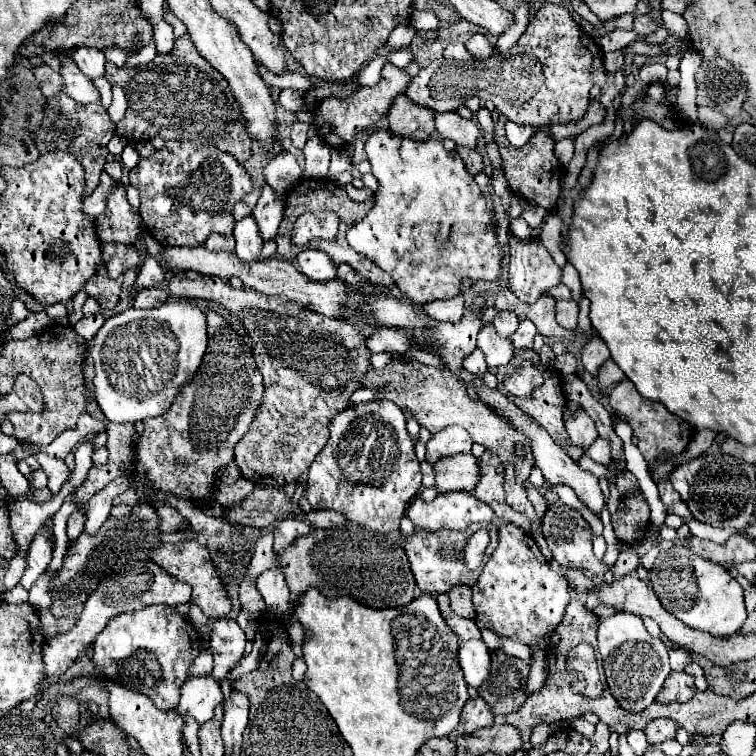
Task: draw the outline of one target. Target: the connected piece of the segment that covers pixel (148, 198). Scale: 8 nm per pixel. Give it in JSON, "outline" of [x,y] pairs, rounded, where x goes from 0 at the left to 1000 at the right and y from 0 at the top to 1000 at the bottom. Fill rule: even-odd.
{"outline":[[[222,185],[214,198],[185,209],[169,241],[185,254],[185,286],[214,325],[265,325],[278,310],[307,312],[307,275],[333,254],[333,235],[302,201],[286,193]]]}

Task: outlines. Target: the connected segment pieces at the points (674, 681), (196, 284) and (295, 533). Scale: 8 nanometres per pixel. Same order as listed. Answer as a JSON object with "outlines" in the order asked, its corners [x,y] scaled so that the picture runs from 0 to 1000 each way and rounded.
{"outlines":[[[[886,889],[881,897],[876,913],[870,915],[868,926],[870,929],[910,929],[921,915],[918,907],[918,894],[902,889]]],[[[254,357],[230,365],[222,373],[222,381],[233,394],[267,394],[296,402],[296,407],[315,418],[315,423],[323,429],[336,455],[336,476],[349,497],[352,516],[331,571],[310,593],[310,608],[317,616],[320,630],[339,643],[402,640],[410,611],[418,606],[426,590],[431,590],[431,577],[437,577],[437,553],[463,537],[463,524],[479,513],[479,495],[487,495],[492,487],[492,466],[484,458],[484,444],[458,423],[447,426],[442,421],[431,421],[429,415],[415,415],[413,410],[394,405],[394,399],[384,399],[381,394],[357,394],[331,381],[307,381],[304,373],[294,368],[272,368],[270,362],[257,362]]],[[[378,685],[365,693],[362,698],[362,730],[378,728],[378,722],[386,722],[397,709],[410,704],[410,693],[405,688],[386,688]]]]}

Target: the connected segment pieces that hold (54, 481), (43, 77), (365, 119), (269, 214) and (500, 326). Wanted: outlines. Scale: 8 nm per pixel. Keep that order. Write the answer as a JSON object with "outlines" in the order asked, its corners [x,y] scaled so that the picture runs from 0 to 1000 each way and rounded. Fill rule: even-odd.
{"outlines":[[[[48,601],[48,608],[50,608],[53,619],[63,627],[63,646],[69,648],[69,653],[74,653],[79,648],[79,643],[85,640],[85,635],[90,632],[87,611],[79,606],[66,606],[61,601]]],[[[56,85],[56,87],[45,90],[45,101],[53,108],[53,116],[56,116],[56,122],[58,122],[61,130],[77,127],[77,124],[85,122],[82,119],[82,101],[77,95],[71,95],[66,87]]],[[[508,85],[508,93],[505,93],[505,103],[497,114],[479,114],[471,119],[468,127],[463,130],[455,130],[455,132],[444,132],[444,130],[429,130],[423,135],[423,151],[429,156],[429,164],[437,169],[437,172],[423,172],[423,180],[431,183],[434,188],[439,188],[439,193],[460,193],[471,185],[471,180],[476,175],[492,175],[497,169],[503,169],[503,164],[508,161],[516,140],[519,140],[519,132],[532,124],[537,119],[537,114],[545,108],[545,101],[537,95],[537,93],[529,93],[524,90],[521,85]]],[[[352,243],[347,249],[344,265],[341,265],[333,286],[339,288],[349,317],[360,317],[365,312],[368,299],[376,291],[376,267],[378,267],[378,259],[365,254],[360,246]]],[[[664,410],[664,413],[659,413],[656,415],[656,421],[651,423],[651,429],[656,431],[656,439],[661,442],[661,444],[677,444],[683,437],[685,437],[685,418],[680,418],[680,413],[677,410]]]]}

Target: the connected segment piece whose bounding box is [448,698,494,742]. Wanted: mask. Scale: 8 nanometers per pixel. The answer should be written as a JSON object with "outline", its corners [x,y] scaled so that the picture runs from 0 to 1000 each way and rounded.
{"outline":[[[622,923],[622,929],[616,929],[616,934],[611,939],[606,963],[593,976],[601,981],[611,971],[622,971],[632,963],[643,963],[643,960],[651,960],[651,958],[653,958],[653,944],[651,944],[648,934],[643,934],[643,929],[638,923],[632,923],[632,926]]]}

